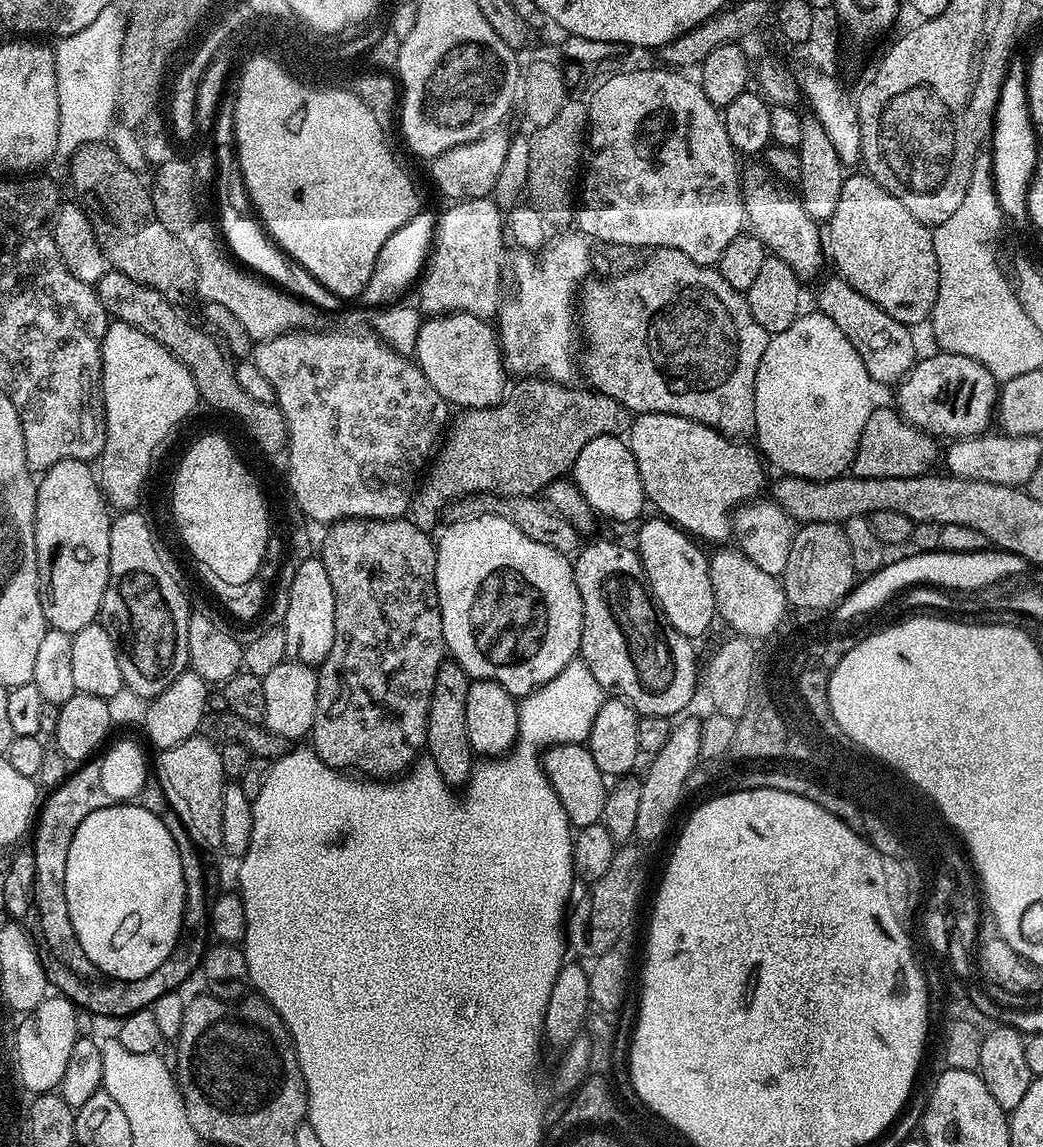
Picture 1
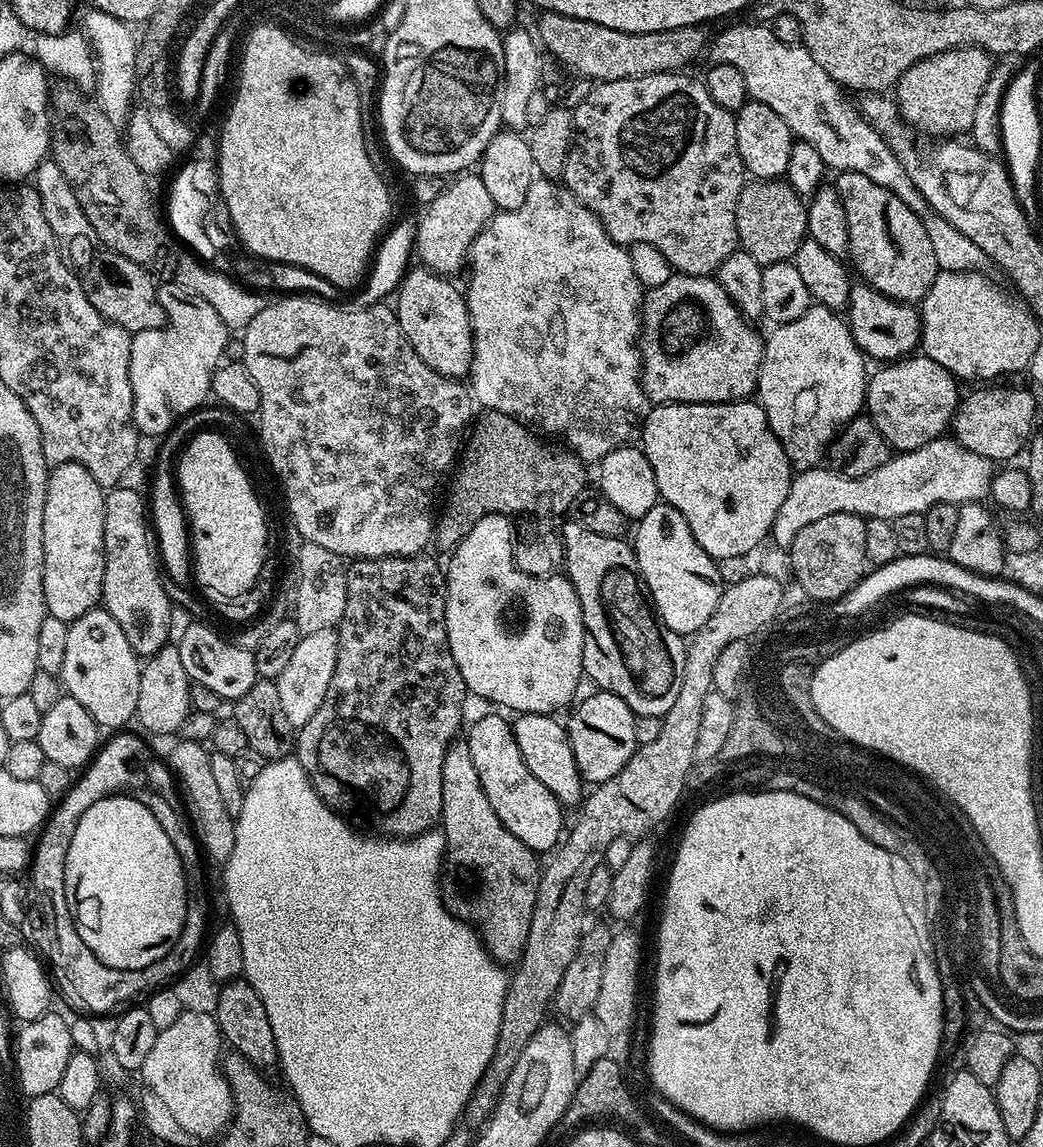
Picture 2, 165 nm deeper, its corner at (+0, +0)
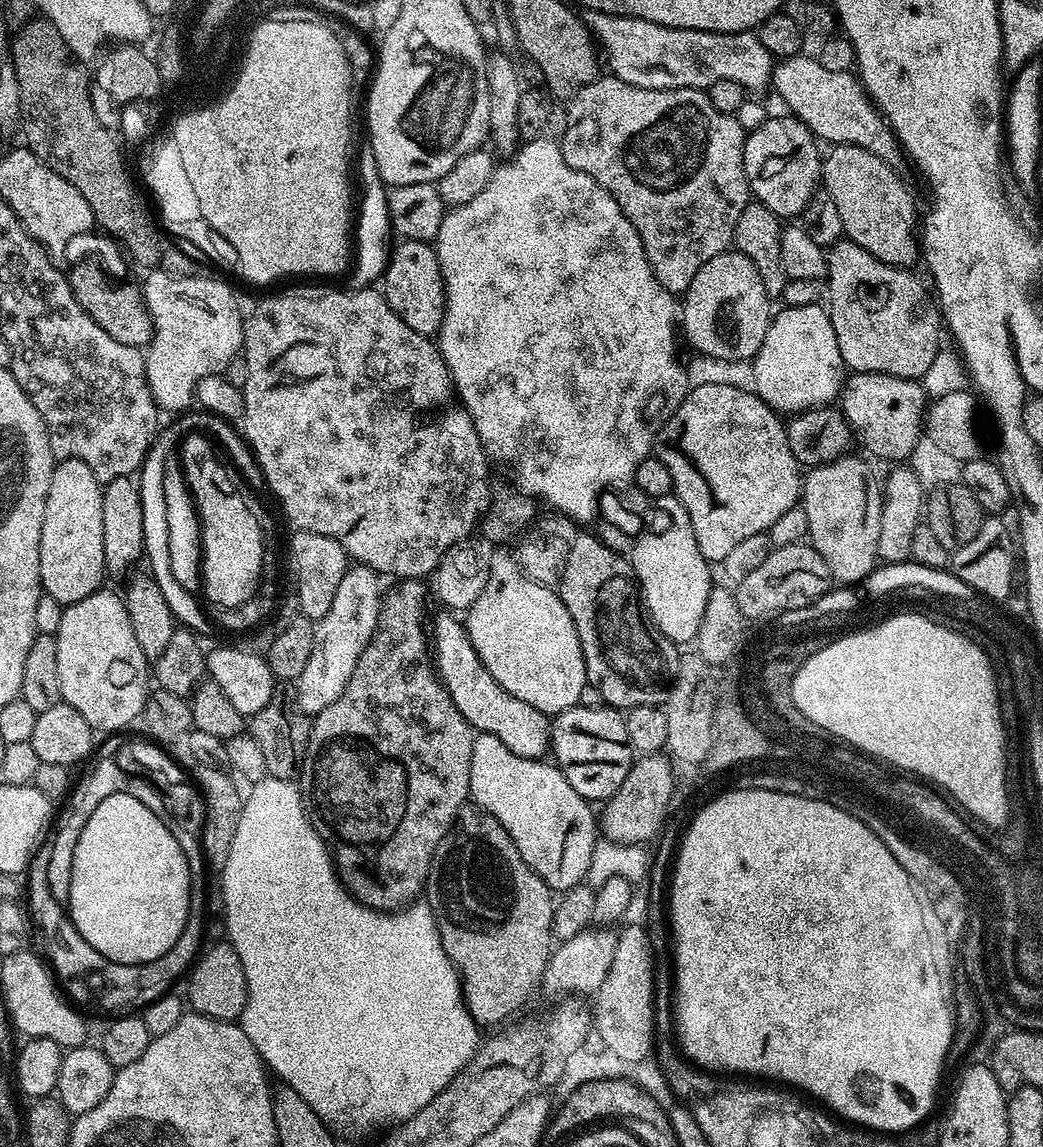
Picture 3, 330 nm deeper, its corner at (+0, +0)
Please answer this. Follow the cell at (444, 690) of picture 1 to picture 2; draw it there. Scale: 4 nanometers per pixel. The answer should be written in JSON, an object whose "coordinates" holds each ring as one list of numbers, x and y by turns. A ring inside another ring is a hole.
{"coordinates":[[464,738,453,740,442,762,439,823,444,834,444,863,438,881,441,900,452,916,471,924,480,933,493,960,504,966,519,961,530,934,542,864,536,861,537,853,514,838,502,826,498,814,494,814,494,806,490,806,486,790,482,790,474,758,470,758,470,746]]}

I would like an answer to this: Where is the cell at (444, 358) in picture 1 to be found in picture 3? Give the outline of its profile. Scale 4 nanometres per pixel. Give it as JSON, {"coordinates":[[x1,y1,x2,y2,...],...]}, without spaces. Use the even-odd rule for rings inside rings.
{"coordinates":[[405,240,399,241,400,245,393,247,388,253,388,265,384,267,382,277,382,291,390,310,410,326,410,330,418,330,418,334,435,337,442,326,444,317,444,279,440,263,436,257,436,249,426,240]]}

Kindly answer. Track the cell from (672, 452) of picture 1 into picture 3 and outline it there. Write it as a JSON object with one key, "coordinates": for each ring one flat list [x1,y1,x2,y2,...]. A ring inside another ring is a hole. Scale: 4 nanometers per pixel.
{"coordinates":[[700,384,697,388,696,385,689,387,686,398,678,406,678,410,674,410,674,414,661,423,654,445,654,455,657,460,664,463,666,470,670,470,673,493,680,499,680,504,686,506,686,514,690,514,690,526,694,526,694,538,698,538,698,546,709,562,723,562,738,542,745,541,751,535,767,533,771,524,778,523,795,504,797,507,802,496,802,466,790,450,785,421,781,419,776,409,771,408,763,398,756,395,755,391,745,388,739,388,736,384]]}

